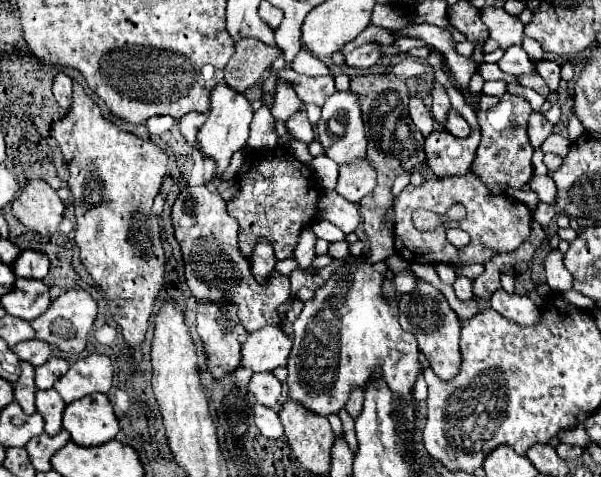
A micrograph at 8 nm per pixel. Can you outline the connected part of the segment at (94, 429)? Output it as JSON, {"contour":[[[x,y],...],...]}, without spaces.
{"contour":[[[90,394],[90,396],[84,396],[80,400],[66,404],[66,408],[64,408],[64,430],[70,432],[72,440],[78,446],[100,446],[118,434],[120,422],[114,416],[112,404],[108,402],[106,394]]]}

